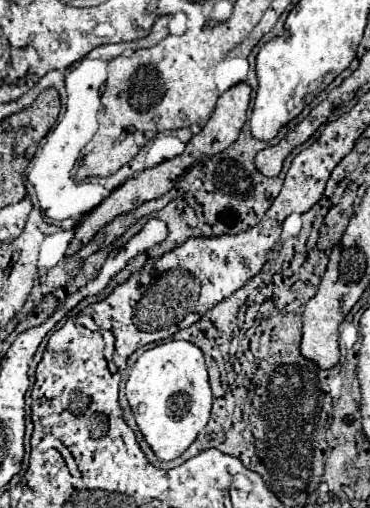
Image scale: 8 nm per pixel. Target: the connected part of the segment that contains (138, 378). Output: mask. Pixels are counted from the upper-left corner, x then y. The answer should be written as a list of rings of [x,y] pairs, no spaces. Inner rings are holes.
[[[165,341],[147,349],[131,369],[125,395],[155,457],[159,461],[177,459],[209,421],[211,387],[201,349],[189,341]]]

